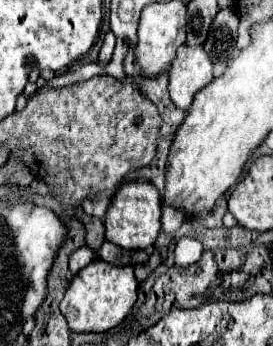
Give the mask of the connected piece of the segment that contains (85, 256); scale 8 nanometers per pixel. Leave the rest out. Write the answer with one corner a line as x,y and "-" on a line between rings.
84,245
70,255
70,271
76,275
80,269
84,269
92,261
96,261
96,251
90,249
88,245

